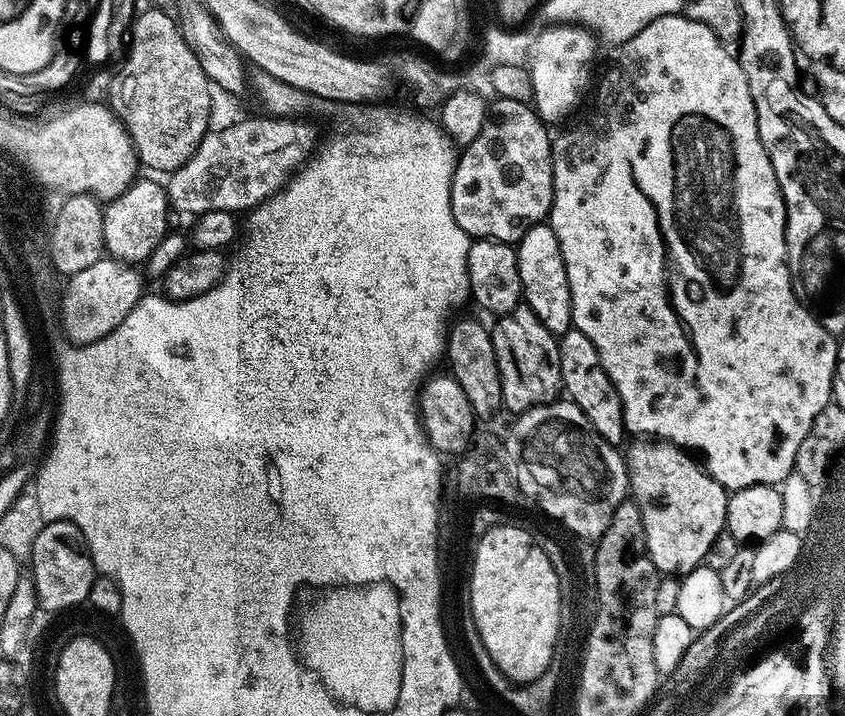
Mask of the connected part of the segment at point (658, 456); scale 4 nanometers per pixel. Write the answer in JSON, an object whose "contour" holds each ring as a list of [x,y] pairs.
{"contour":[[[667,442],[637,444],[640,445],[632,453],[627,453],[626,463],[630,496],[642,514],[648,557],[654,562],[657,573],[665,577],[683,578],[688,572],[701,567],[707,561],[710,546],[719,538],[721,532],[725,531],[728,523],[729,489],[720,485],[685,449],[677,448],[675,444]]]}

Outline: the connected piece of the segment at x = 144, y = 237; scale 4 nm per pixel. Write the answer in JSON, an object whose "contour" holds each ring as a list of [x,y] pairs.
{"contour":[[[137,178],[125,192],[118,194],[118,198],[107,201],[103,210],[102,234],[107,255],[114,260],[123,260],[126,264],[136,266],[147,261],[154,248],[170,231],[170,205],[165,185],[161,181],[159,184],[156,180]]]}

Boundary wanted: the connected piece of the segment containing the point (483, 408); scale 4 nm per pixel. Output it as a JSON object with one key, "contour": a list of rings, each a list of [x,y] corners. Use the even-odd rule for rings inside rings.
{"contour":[[[464,316],[461,320],[451,321],[446,332],[446,360],[450,367],[450,375],[462,386],[462,394],[466,394],[466,402],[470,402],[473,413],[477,417],[492,416],[501,411],[502,378],[498,370],[498,358],[494,354],[494,342],[489,325],[479,324],[476,320]]]}

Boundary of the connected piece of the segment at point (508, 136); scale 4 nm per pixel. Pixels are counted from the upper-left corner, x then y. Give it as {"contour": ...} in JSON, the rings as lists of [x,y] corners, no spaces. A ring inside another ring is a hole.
{"contour":[[[499,98],[488,104],[488,117],[482,130],[459,153],[452,175],[452,213],[454,222],[470,238],[500,240],[515,245],[535,224],[547,221],[552,208],[552,142],[549,125],[541,120],[532,104],[510,102]]]}

